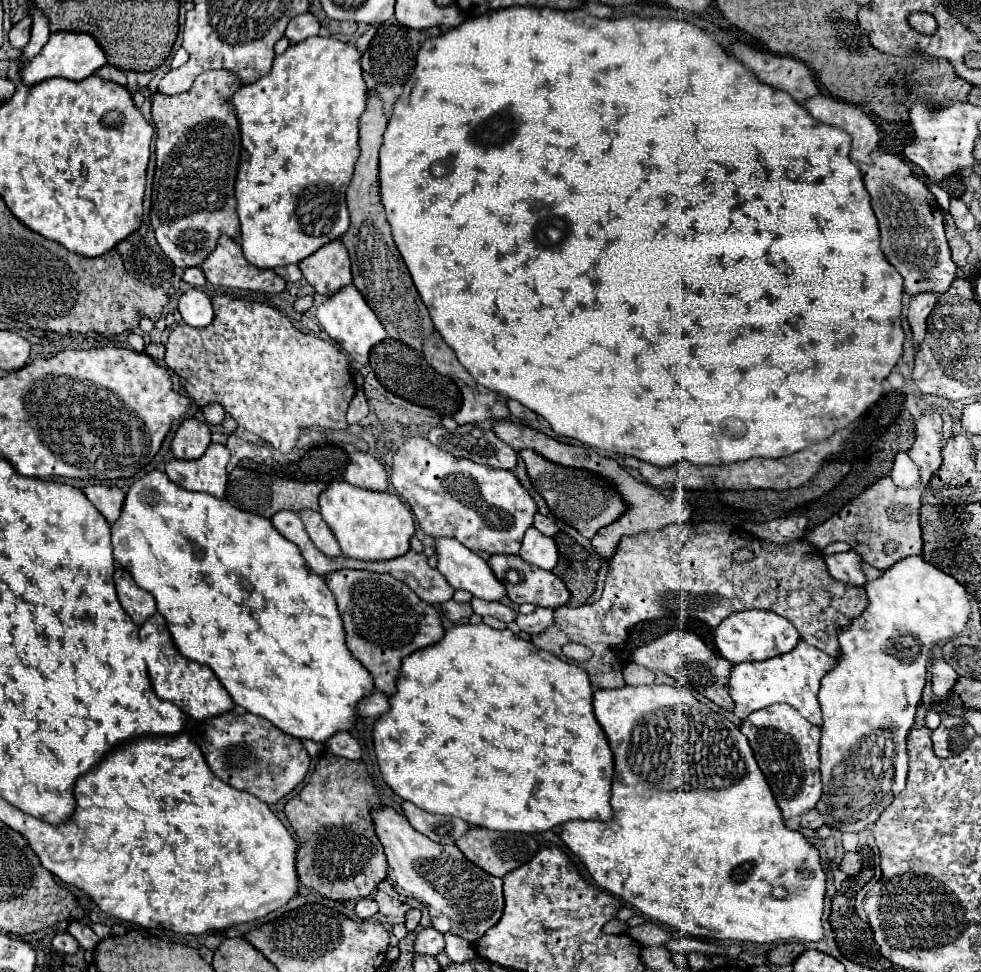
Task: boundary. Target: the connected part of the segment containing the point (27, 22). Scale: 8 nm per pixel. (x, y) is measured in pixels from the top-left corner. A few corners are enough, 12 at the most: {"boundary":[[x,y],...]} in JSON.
{"boundary":[[26,17],[10,29],[10,45],[24,49],[30,41],[32,19]]}

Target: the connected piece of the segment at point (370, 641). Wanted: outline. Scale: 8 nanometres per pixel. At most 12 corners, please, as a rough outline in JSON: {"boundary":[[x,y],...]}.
{"boundary":[[392,575],[324,581],[350,653],[394,695],[402,657],[444,635]]}

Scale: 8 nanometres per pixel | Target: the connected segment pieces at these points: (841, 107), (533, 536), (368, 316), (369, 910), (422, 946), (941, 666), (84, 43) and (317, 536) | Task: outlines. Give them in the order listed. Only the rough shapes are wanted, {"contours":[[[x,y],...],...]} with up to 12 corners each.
{"contours":[[[830,95],[804,101],[806,111],[852,135],[850,159],[870,163],[876,125],[856,105]],[[530,527],[520,557],[552,571],[558,549],[552,537]],[[354,285],[316,313],[324,331],[360,365],[388,337]],[[368,897],[356,901],[356,915],[370,919],[378,905]],[[434,927],[416,933],[414,951],[438,955],[444,949],[442,933]],[[932,659],[932,691],[948,699],[956,671],[944,659]],[[50,33],[22,81],[84,81],[106,65],[88,33]],[[302,509],[300,519],[312,543],[328,557],[342,555],[322,515]]]}

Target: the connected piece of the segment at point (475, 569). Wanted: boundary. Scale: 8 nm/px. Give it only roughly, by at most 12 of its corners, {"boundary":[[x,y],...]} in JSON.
{"boundary":[[434,537],[438,571],[484,601],[506,591],[482,557]]}

